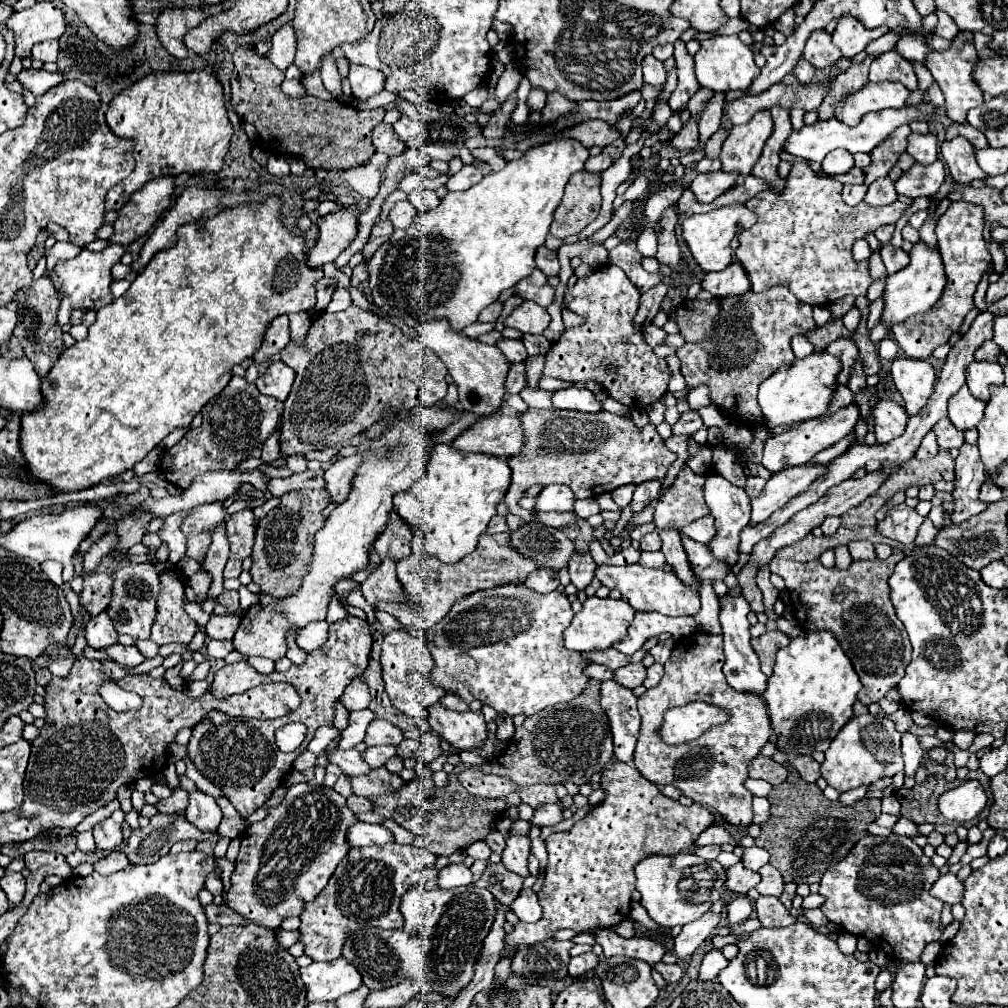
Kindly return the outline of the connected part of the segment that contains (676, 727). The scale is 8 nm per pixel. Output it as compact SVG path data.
M702 700L688 702L664 712L664 722L658 730L660 738L668 742L670 738L684 738L684 744L700 738L706 730L716 724L724 724L730 718L726 708L708 704Z

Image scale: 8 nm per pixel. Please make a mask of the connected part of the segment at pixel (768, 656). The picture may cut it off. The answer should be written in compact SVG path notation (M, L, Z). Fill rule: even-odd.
M780 630L764 632L762 636L752 638L752 646L756 648L756 654L760 656L762 672L766 676L772 676L772 668L774 668L774 662L776 662L776 652L780 648L784 648L786 644L790 644L790 638Z

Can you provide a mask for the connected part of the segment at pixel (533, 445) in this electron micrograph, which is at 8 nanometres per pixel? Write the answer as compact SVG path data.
M534 410L520 414L526 428L526 452L522 456L510 456L512 484L506 492L506 506L514 516L531 522L532 511L518 506L518 500L534 484L566 484L576 498L594 498L604 492L612 492L624 484L640 484L646 480L664 480L668 468L678 456L666 448L652 424L636 428L626 416L610 412L584 414L574 410Z

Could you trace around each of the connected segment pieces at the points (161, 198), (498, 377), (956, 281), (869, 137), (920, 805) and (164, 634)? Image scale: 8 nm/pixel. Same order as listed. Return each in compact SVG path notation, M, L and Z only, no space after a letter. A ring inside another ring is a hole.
M162 176L150 180L138 192L134 192L130 202L120 210L120 218L114 222L114 234L110 236L110 242L130 244L144 236L170 208L174 184L174 176Z
M446 318L418 322L418 332L422 336L422 342L444 362L448 374L454 378L462 408L466 408L468 412L478 412L480 416L496 412L498 404L504 402L504 380L510 368L502 352L496 346L482 344L480 340L468 338L462 332L454 330Z
M952 202L948 210L942 214L942 218L938 220L936 236L938 236L938 246L944 260L948 282L942 298L938 300L938 304L934 304L934 308L930 308L930 312L912 316L910 320L894 326L892 338L906 352L906 356L916 360L924 360L926 356L930 356L936 346L948 342L952 332L960 330L964 316L974 308L976 286L992 260L990 252L986 250L982 230L984 230L982 208L968 202Z
M920 102L916 106L908 106L908 108L900 108L900 110L886 110L886 112L876 112L876 114L866 114L862 116L860 124L856 126L848 126L836 118L830 118L830 120L818 120L814 126L804 126L802 130L798 132L792 132L790 138L786 140L784 144L784 152L788 154L794 154L794 156L800 156L800 158L808 158L808 160L816 160L816 162L822 162L824 156L836 148L844 148L848 150L850 154L858 154L858 152L864 152L864 154L870 154L876 146L880 146L884 140L890 138L890 134L904 126L904 124L910 124L912 120L932 120L936 116L936 106L930 104L930 102Z
M928 776L920 786L900 788L896 792L896 798L902 804L902 816L912 822L930 822L942 834L955 831L960 823L946 820L938 810L938 798L952 788L954 786L946 784L944 778L932 776Z
M178 572L160 576L162 596L158 598L158 616L152 628L152 640L162 646L170 642L190 642L196 632L196 622L184 612L184 582Z

